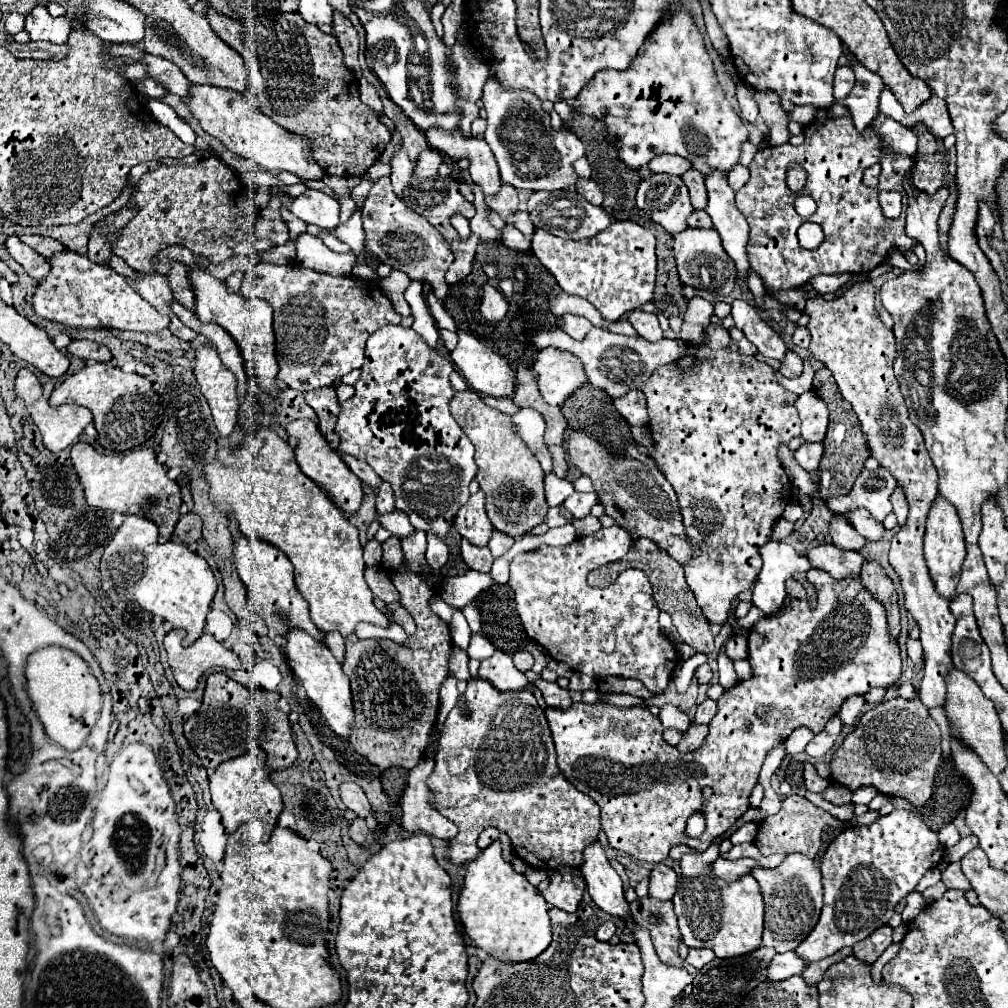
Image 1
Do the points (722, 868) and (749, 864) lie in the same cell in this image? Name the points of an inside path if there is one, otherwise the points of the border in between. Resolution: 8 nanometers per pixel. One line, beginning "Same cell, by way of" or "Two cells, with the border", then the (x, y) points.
Same cell, by way of (748, 863)

